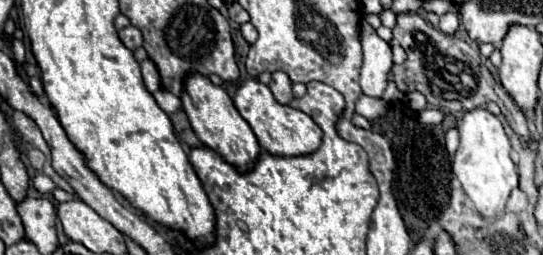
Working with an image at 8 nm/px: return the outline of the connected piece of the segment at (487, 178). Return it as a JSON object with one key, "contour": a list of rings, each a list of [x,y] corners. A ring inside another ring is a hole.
{"contour":[[[475,108],[471,112],[465,112],[457,130],[459,148],[453,158],[453,174],[463,184],[465,194],[469,196],[469,200],[481,216],[493,218],[503,214],[507,198],[519,182],[517,166],[511,160],[511,142],[503,130],[503,124],[487,108]]]}

